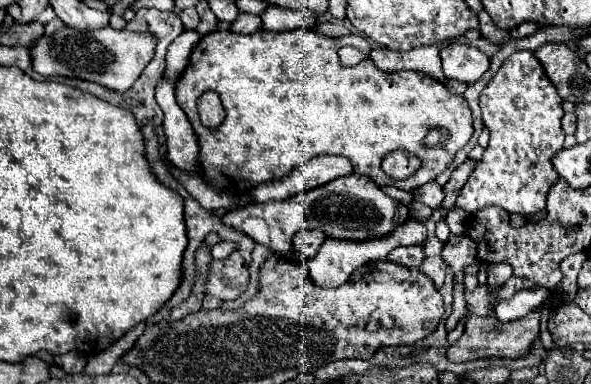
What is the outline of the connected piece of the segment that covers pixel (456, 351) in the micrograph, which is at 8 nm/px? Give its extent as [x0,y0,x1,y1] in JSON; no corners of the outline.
[449,308,541,362]

